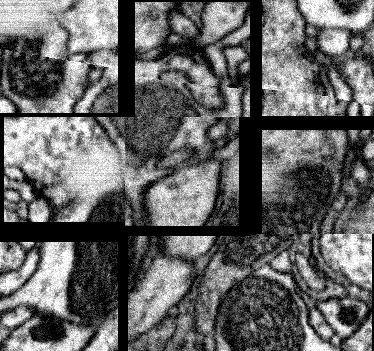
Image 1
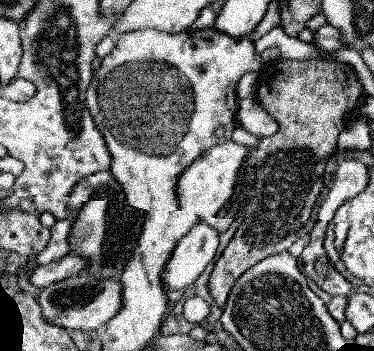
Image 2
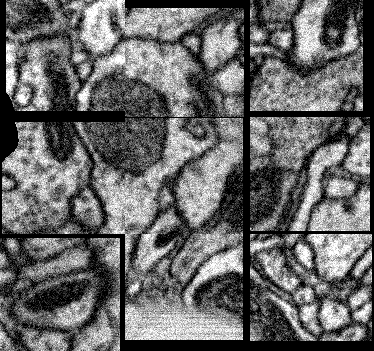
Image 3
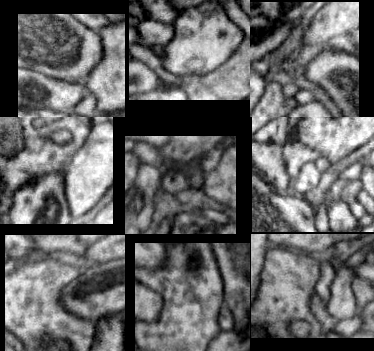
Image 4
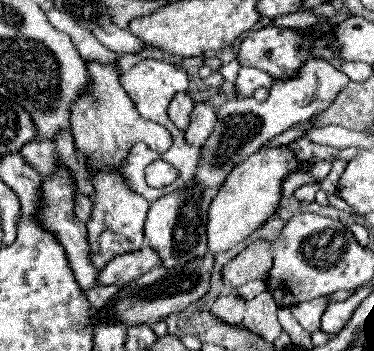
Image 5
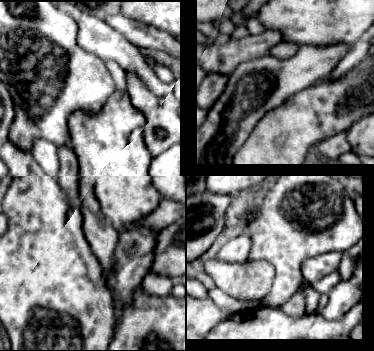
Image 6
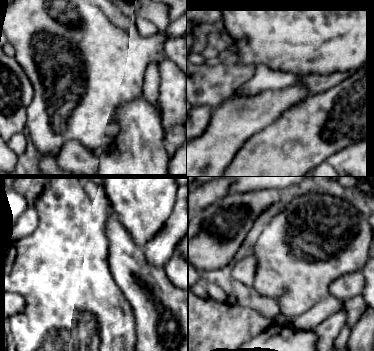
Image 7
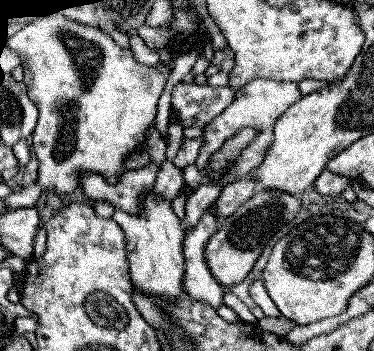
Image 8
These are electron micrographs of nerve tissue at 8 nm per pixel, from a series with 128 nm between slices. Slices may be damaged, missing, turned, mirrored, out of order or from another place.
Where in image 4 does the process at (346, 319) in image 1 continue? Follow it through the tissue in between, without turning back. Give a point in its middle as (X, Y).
(341, 219)

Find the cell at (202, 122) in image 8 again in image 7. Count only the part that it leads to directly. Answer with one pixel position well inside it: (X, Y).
(200, 85)

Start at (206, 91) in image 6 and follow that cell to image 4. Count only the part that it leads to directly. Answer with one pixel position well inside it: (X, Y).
(343, 305)

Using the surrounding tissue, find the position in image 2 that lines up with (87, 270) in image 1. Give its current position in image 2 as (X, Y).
(108, 240)

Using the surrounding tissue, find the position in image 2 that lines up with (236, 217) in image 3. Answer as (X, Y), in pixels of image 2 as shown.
(259, 208)

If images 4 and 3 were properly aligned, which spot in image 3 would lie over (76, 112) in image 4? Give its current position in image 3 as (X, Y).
(64, 92)

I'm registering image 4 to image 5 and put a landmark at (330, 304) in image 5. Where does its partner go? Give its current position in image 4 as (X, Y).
(335, 161)

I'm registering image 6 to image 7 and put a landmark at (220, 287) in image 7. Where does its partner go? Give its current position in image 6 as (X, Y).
(202, 278)

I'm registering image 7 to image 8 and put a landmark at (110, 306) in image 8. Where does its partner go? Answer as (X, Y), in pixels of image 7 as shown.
(97, 277)

